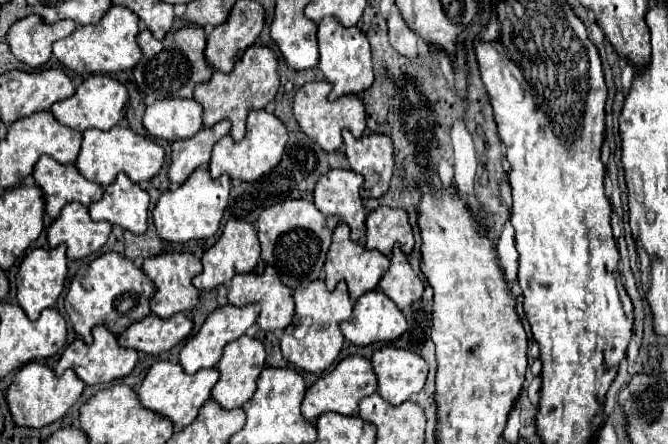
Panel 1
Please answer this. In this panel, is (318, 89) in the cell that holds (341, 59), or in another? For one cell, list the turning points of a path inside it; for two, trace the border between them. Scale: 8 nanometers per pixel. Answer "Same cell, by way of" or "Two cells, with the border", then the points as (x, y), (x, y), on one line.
Two cells, with the border (324, 79), (327, 79), (332, 84), (331, 93), (328, 95), (330, 101), (337, 100), (337, 98), (345, 96), (345, 94), (361, 96)

